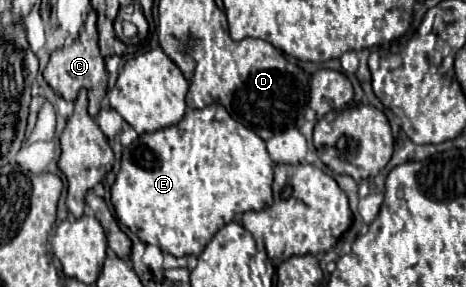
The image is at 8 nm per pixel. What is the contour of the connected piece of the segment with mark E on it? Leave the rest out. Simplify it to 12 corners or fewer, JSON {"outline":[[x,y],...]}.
{"outline":[[221,104],[123,150],[111,204],[199,256],[273,204],[265,142]]}

